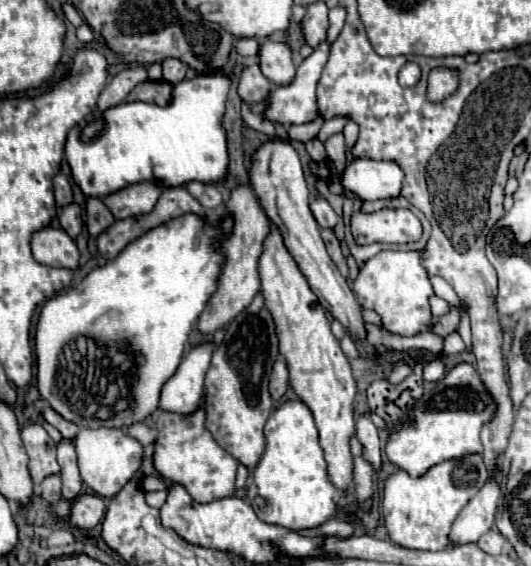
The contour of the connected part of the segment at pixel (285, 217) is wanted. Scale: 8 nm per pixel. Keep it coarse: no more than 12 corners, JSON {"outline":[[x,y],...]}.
{"outline":[[286,140],[250,160],[250,186],[312,292],[364,338],[360,304],[334,268]]}

